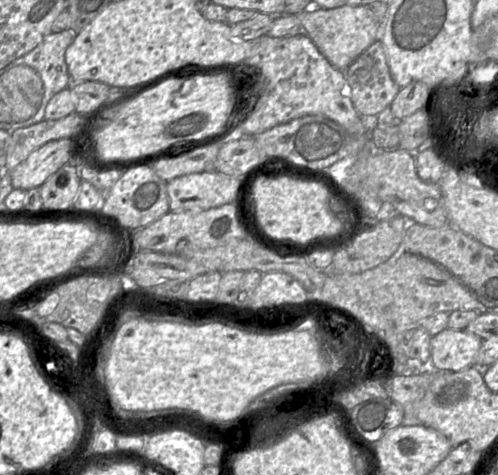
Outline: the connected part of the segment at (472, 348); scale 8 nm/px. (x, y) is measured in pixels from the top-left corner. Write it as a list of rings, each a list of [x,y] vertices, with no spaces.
[[[446,328],[431,338],[431,367],[437,371],[461,371],[476,364],[482,339],[466,330]]]

